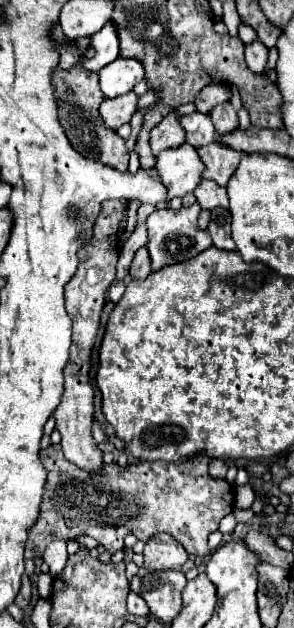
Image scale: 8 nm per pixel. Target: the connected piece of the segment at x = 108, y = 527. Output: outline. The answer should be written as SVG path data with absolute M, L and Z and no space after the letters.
M48 446L40 452L40 460L48 472L44 498L36 524L28 530L26 560L42 558L52 540L74 540L78 536L92 536L114 554L124 548L124 536L136 526L136 538L146 542L158 532L172 534L194 556L210 554L208 536L218 530L218 522L232 512L234 496L226 480L216 480L208 474L210 458L196 454L180 464L172 462L138 462L120 468L116 462L108 464L102 474L90 474L68 462L60 446Z

